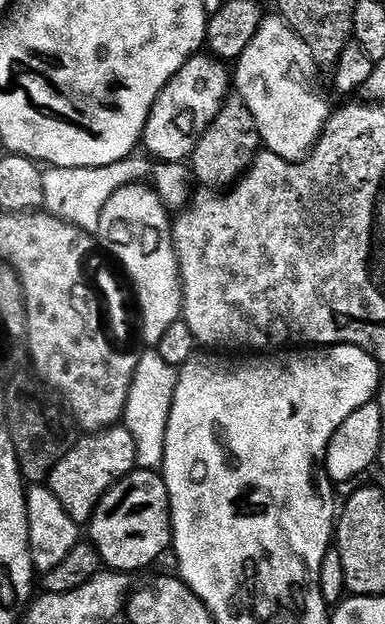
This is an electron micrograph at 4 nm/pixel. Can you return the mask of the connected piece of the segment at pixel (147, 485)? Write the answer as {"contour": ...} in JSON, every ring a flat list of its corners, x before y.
{"contour":[[138,469,123,477,103,496,93,510,93,516,87,524,88,542,97,550,98,557,108,570,122,573,134,573,149,567,161,554,170,550,173,541,173,529,169,525,169,494,164,474,153,469]]}

